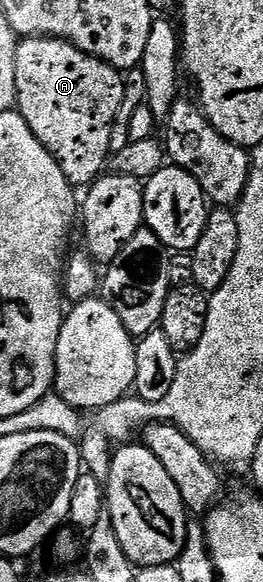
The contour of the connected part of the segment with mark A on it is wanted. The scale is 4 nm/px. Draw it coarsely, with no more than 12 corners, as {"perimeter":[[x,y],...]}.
{"perimeter":[[56,36],[16,46],[20,117],[73,186],[110,160],[121,69]]}

